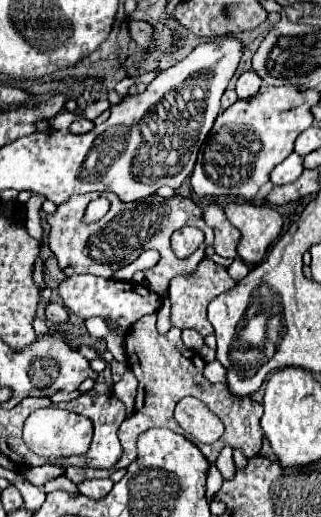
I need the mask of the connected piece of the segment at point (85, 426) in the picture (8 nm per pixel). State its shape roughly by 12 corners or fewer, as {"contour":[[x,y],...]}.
{"contour":[[58,408],[36,410],[24,442],[44,458],[84,454],[90,418]]}

